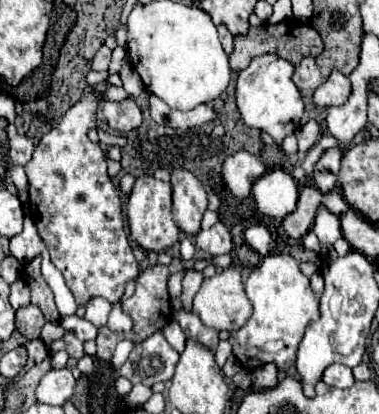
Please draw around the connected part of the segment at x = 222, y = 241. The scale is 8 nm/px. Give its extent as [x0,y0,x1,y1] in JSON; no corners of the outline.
[196,223,232,255]

